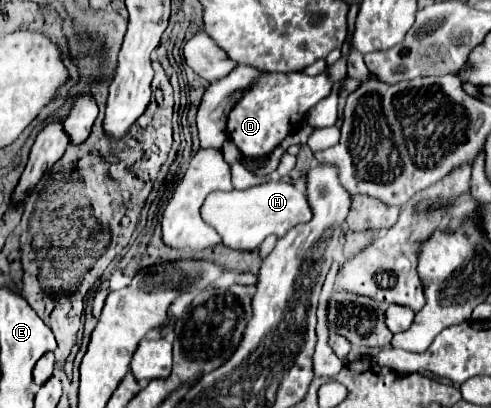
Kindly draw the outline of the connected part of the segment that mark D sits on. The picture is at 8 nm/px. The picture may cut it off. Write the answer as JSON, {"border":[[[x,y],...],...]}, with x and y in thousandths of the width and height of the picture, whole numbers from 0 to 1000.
{"border":[[[538,176],[538,191],[521,191],[521,211],[493,230],[493,245],[464,279],[464,328],[468,343],[489,363],[501,387],[525,392],[546,382],[591,324],[595,299],[619,299],[627,270],[644,260],[652,245],[672,235],[680,216],[680,196],[668,176],[648,186],[627,186],[619,176],[595,181],[554,181]]]}

